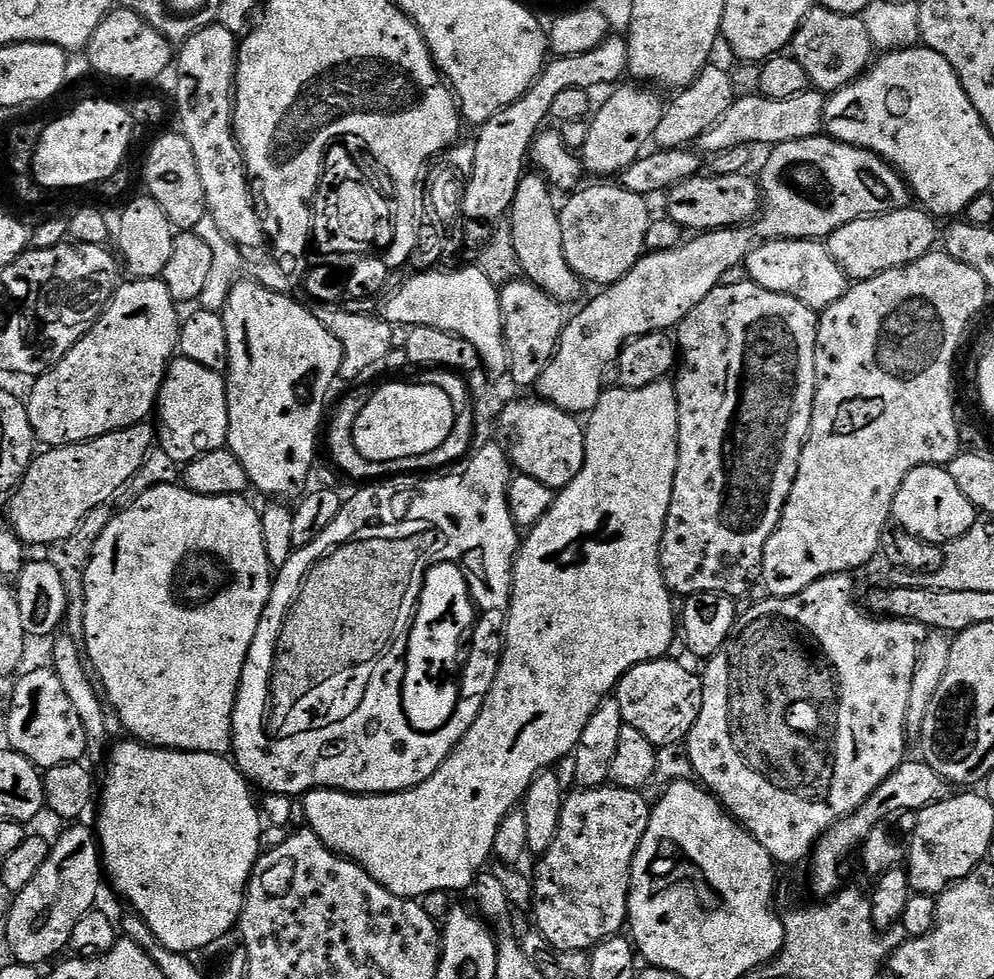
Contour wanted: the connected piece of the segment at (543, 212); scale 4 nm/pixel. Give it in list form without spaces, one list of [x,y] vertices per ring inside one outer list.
[[[526,174],[520,180],[518,194],[510,209],[514,247],[523,275],[537,284],[543,292],[568,306],[571,305],[571,300],[576,300],[583,294],[586,284],[578,274],[574,274],[574,270],[570,270],[570,262],[566,262],[566,254],[562,250],[558,204],[557,201],[552,201],[552,195],[553,189],[539,174]]]

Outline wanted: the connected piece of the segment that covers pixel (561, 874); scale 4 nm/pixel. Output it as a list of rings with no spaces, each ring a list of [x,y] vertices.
[[[603,786],[599,788],[585,788],[583,790],[570,791],[564,797],[564,805],[561,810],[561,821],[558,822],[557,836],[548,852],[539,857],[540,865],[534,875],[534,913],[536,912],[536,928],[541,932],[542,940],[549,949],[561,954],[587,953],[612,937],[619,937],[625,931],[628,922],[628,895],[632,889],[632,863],[636,857],[638,846],[646,834],[646,826],[652,817],[653,805],[648,804],[643,791],[634,788],[618,788],[615,786]]]

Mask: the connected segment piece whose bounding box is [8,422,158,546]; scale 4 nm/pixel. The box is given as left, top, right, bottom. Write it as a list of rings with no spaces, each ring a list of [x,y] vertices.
[[[151,423],[135,424],[120,432],[111,432],[84,444],[48,448],[33,459],[20,487],[11,493],[8,520],[11,531],[25,546],[49,546],[70,538],[87,515],[111,501],[115,491],[135,478],[158,440]]]

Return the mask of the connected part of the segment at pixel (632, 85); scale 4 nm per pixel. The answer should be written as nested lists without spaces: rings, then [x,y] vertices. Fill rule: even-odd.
[[[636,82],[621,83],[611,92],[612,97],[601,108],[599,105],[595,109],[582,149],[585,173],[589,177],[596,176],[592,178],[612,178],[615,172],[616,175],[623,174],[635,160],[645,155],[646,149],[653,143],[652,135],[654,130],[658,130],[666,107],[666,100],[659,96],[659,91]]]

